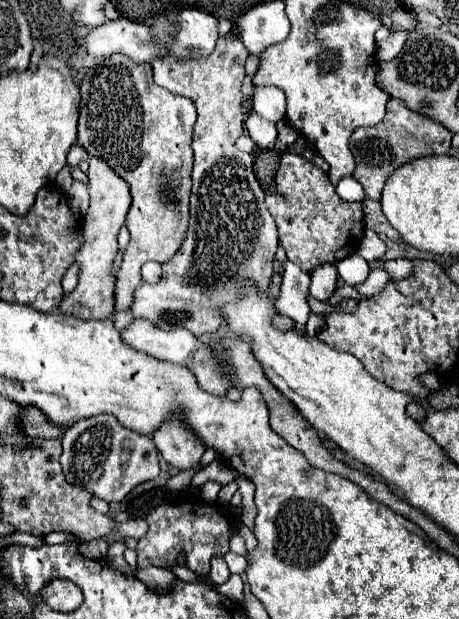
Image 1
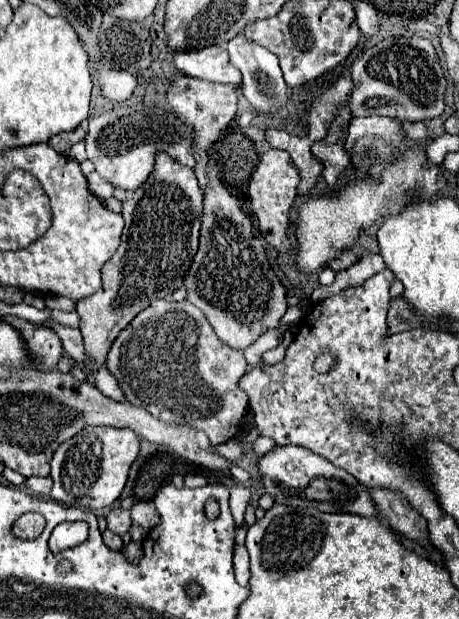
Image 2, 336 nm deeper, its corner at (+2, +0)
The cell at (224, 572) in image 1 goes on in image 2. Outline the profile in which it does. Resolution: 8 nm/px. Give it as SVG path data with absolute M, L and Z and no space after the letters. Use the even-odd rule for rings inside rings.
M232 488L230 496L232 496L232 516L234 516L236 524L242 524L244 522L244 508L246 508L250 496L244 488Z

